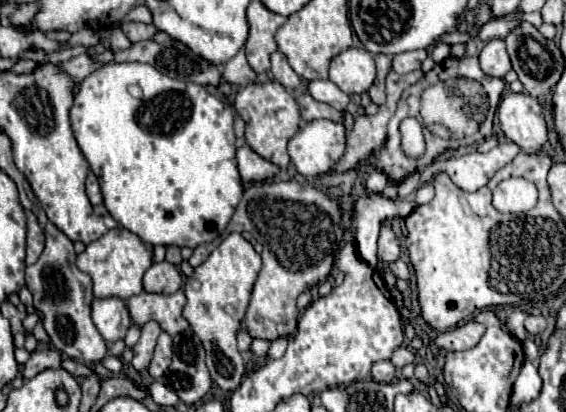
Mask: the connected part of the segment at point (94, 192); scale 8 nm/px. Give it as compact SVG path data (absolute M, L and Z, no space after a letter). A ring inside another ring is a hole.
M89 171L89 175L87 175L87 197L89 197L91 205L99 205L99 203L103 203L103 195L101 195L97 177L95 177L91 171Z

